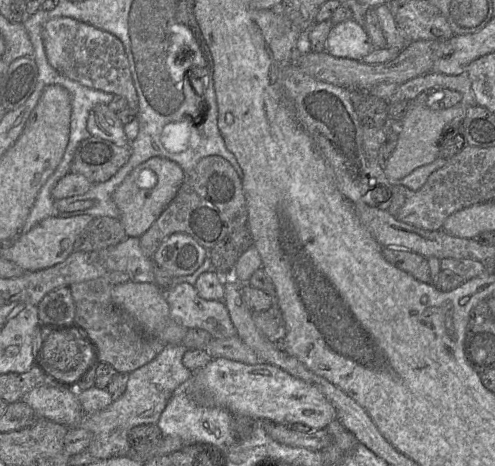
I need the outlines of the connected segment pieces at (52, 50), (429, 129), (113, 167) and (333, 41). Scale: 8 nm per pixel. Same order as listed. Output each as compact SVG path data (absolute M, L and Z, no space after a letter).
M56 17L45 23L42 38L48 62L55 70L87 87L124 97L128 108L138 113L139 98L129 60L115 35L71 17Z
M461 102L455 106L442 110L433 110L422 104L408 104L408 111L403 119L400 121L401 132L397 145L390 157L383 164L384 174L386 175L388 180L392 184L398 184L398 182L402 178L410 174L416 168L430 164L434 160L436 160L439 156L440 136L445 125L450 123L452 120L462 121L466 116L468 105L475 104L466 104Z
M90 135L78 145L70 172L85 176L93 184L106 182L128 162L130 155L131 143L118 146Z
M349 19L332 26L325 52L334 57L362 61L373 48L363 25Z

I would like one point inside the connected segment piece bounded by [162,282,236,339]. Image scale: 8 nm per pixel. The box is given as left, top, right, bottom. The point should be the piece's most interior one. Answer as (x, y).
(187, 308)

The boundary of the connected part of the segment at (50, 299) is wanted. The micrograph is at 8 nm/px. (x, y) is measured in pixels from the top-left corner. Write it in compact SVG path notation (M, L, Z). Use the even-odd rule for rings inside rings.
M69 287L47 293L37 305L39 326L45 323L66 324L74 321L75 303Z

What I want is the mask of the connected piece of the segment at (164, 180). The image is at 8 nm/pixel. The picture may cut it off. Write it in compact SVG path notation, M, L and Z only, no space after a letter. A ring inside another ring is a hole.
M153 157L133 169L113 193L113 201L120 211L120 221L128 237L141 237L175 198L185 172L166 158Z

